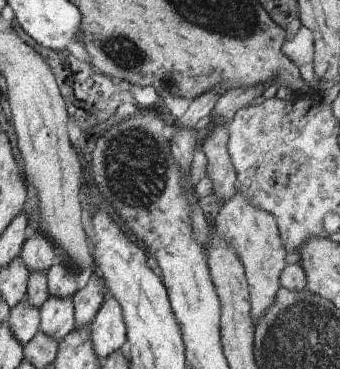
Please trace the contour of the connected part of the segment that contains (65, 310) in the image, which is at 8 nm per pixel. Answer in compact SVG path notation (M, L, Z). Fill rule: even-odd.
M52 295L40 308L40 313L42 313L40 330L44 331L48 337L58 339L58 342L76 327L72 298L71 296L66 299L58 299L56 295Z

